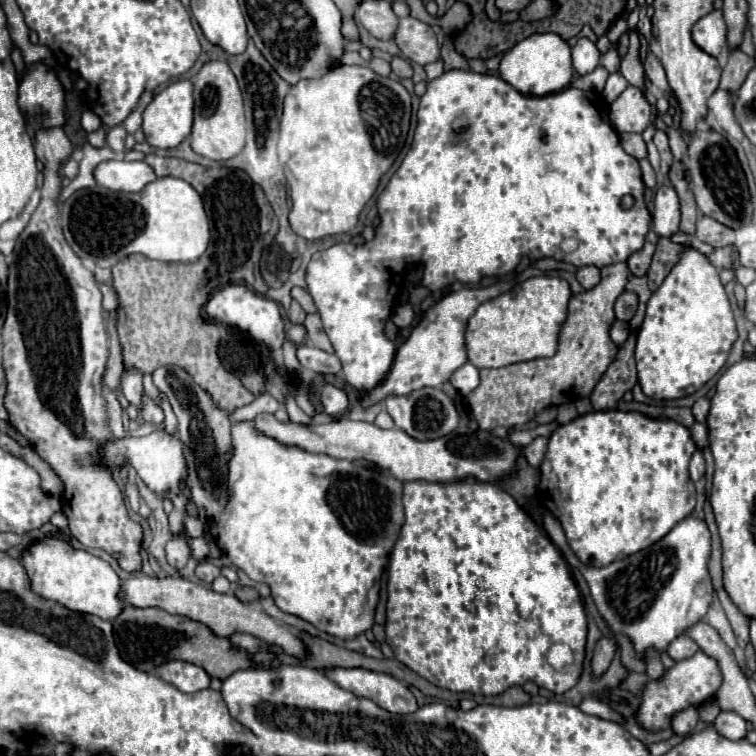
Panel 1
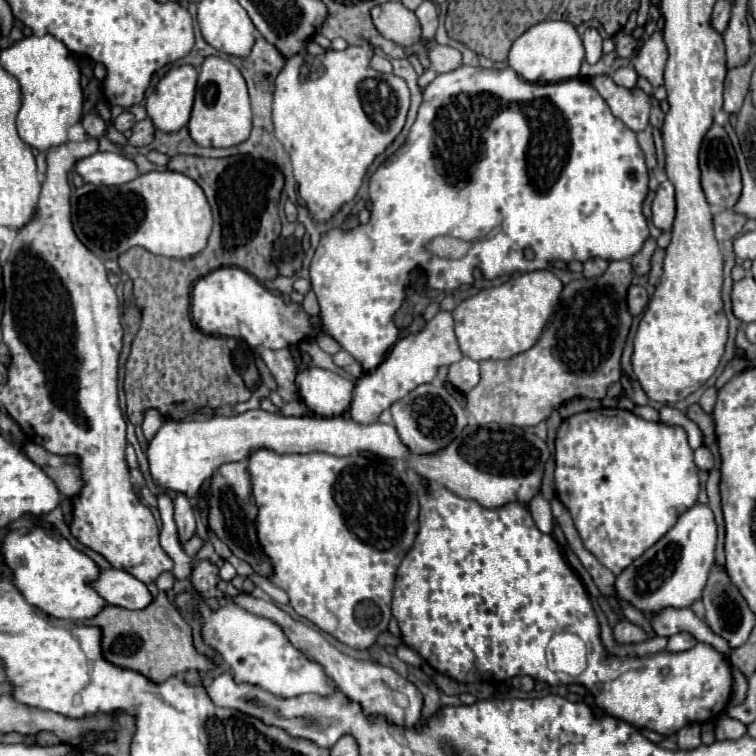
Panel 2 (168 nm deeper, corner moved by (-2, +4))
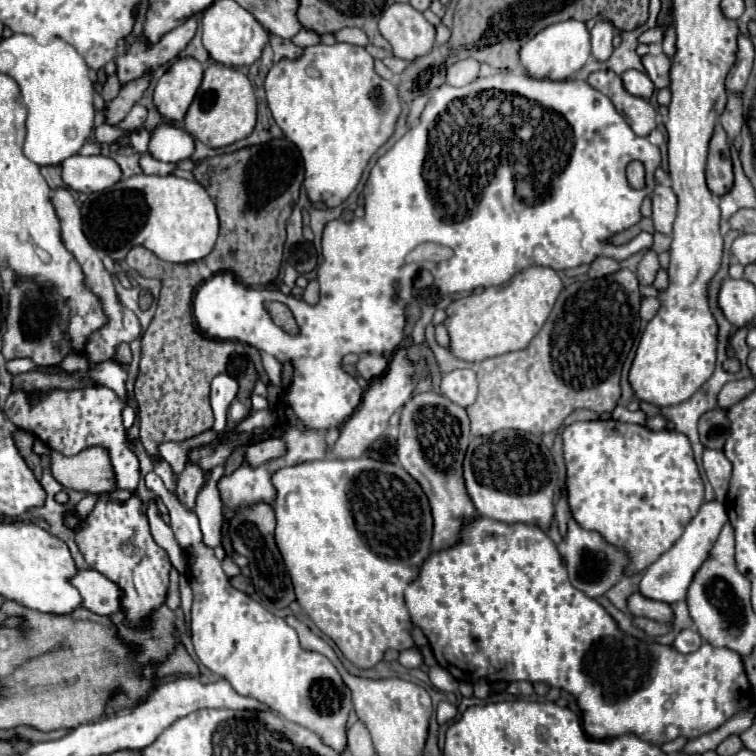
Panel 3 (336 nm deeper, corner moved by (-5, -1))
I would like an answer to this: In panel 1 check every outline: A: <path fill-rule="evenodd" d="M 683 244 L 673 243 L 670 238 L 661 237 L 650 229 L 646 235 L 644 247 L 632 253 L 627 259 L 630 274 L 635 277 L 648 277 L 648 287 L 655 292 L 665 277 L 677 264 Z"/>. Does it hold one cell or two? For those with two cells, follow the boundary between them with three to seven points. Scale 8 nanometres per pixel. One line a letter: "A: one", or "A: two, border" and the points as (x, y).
A: two, border (659, 238), (652, 256), (646, 274)

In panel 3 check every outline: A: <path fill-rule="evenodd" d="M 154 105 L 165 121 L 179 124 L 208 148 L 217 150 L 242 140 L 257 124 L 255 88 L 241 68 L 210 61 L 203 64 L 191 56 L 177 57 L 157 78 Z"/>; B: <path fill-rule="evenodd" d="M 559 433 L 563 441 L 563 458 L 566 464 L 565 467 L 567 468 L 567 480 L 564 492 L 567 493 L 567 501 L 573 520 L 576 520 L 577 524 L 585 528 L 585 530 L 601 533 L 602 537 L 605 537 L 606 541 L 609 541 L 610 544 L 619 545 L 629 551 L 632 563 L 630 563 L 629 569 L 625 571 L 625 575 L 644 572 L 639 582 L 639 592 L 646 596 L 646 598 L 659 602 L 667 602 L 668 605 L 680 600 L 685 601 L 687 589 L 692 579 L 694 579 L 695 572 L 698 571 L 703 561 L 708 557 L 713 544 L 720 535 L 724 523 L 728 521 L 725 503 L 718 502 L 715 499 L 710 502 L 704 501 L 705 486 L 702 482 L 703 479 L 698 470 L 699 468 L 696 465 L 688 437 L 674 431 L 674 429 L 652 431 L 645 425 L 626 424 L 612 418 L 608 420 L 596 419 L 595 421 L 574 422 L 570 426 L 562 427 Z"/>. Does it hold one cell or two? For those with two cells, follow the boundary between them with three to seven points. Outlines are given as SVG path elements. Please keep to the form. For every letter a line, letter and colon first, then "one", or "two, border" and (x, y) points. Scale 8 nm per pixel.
A: two, border (206, 64), (199, 88), (187, 107), (182, 121)
B: two, border (704, 501), (683, 529), (681, 536), (644, 572)

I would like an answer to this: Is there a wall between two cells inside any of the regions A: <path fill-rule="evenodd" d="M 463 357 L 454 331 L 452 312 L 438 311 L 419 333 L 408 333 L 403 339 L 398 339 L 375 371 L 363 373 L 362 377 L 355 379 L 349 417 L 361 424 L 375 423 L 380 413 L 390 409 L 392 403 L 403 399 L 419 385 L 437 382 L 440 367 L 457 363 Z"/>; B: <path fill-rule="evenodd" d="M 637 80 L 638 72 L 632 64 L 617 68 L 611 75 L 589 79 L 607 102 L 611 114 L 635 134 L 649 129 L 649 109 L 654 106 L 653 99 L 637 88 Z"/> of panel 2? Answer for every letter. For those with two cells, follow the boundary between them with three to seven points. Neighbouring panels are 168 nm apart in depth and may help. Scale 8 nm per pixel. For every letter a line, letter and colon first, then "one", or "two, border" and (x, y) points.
A: one
B: two, border (610, 75), (610, 78), (616, 84), (628, 88), (635, 86)

